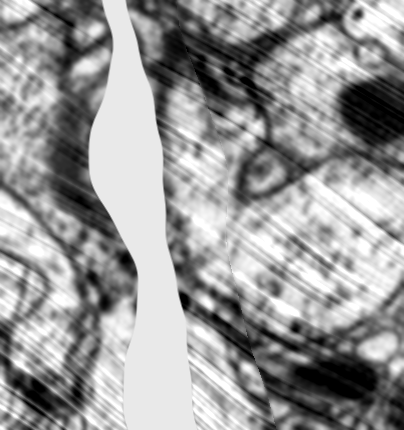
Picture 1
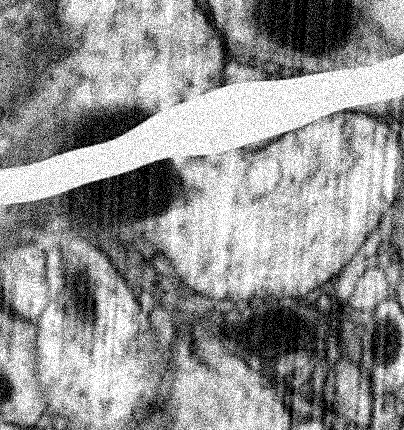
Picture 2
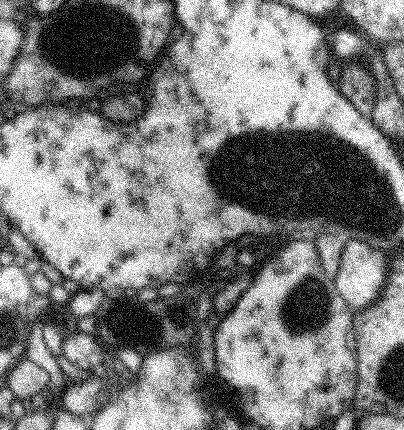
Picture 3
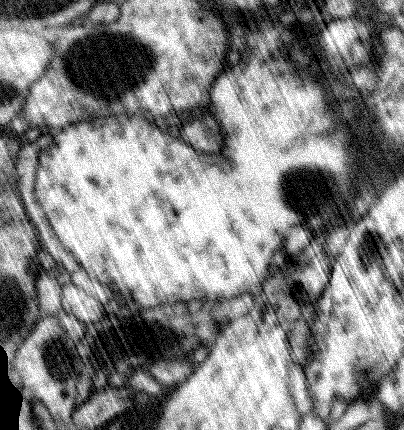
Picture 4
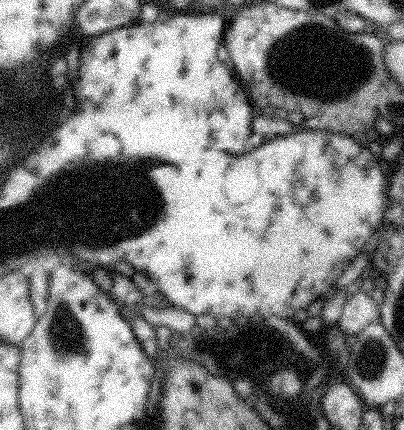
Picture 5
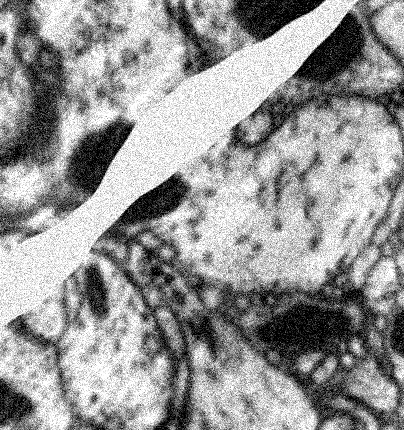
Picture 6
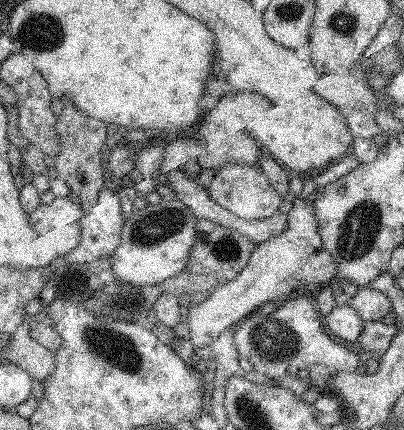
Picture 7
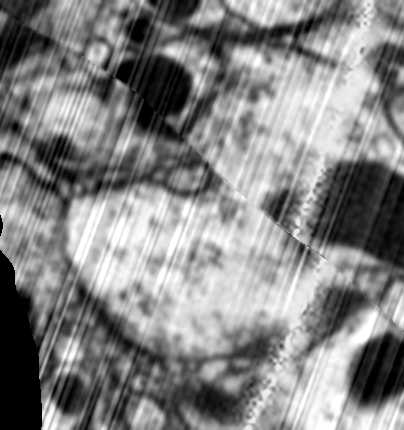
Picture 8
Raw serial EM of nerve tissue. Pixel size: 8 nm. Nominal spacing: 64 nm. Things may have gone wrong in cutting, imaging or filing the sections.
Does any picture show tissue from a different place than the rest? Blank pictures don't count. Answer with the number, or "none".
7

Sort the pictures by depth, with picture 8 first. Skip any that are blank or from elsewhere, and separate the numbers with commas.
8, 3, 5, 2, 6, 4, 1

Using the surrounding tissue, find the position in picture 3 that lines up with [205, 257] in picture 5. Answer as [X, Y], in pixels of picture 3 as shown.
[165, 226]

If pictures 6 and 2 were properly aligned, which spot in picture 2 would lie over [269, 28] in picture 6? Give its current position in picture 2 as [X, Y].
[290, 29]

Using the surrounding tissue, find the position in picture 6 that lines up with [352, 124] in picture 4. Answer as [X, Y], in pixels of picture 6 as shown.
[66, 98]

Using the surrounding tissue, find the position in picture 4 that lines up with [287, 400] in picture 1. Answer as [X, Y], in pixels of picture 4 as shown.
[158, 361]

